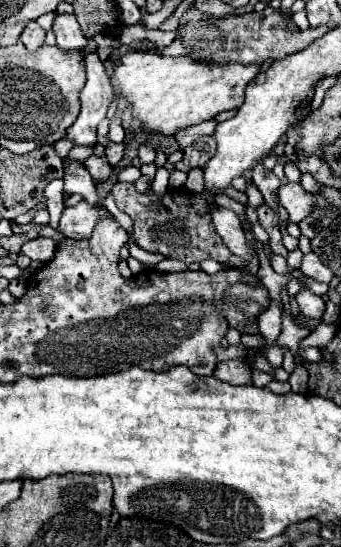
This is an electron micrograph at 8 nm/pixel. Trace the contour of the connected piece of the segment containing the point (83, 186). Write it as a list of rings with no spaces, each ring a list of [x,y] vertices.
[[[70,162],[64,166],[64,192],[66,194],[80,194],[90,206],[98,204],[98,192],[96,192],[96,184],[90,176],[90,172],[86,172],[84,164],[80,162]]]

